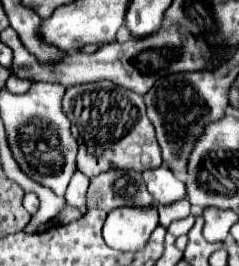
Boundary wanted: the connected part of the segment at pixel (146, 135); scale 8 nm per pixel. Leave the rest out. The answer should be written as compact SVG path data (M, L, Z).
M104 80L66 88L62 108L72 122L70 130L80 146L78 170L82 170L82 174L88 176L88 180L96 178L100 172L106 172L110 168L144 172L148 168L162 166L160 146L154 136L154 126L146 116L142 96Z

